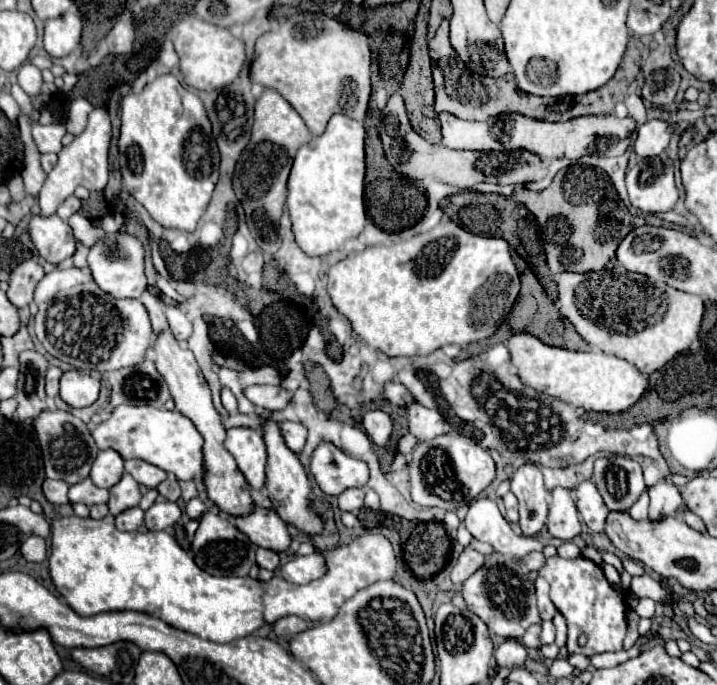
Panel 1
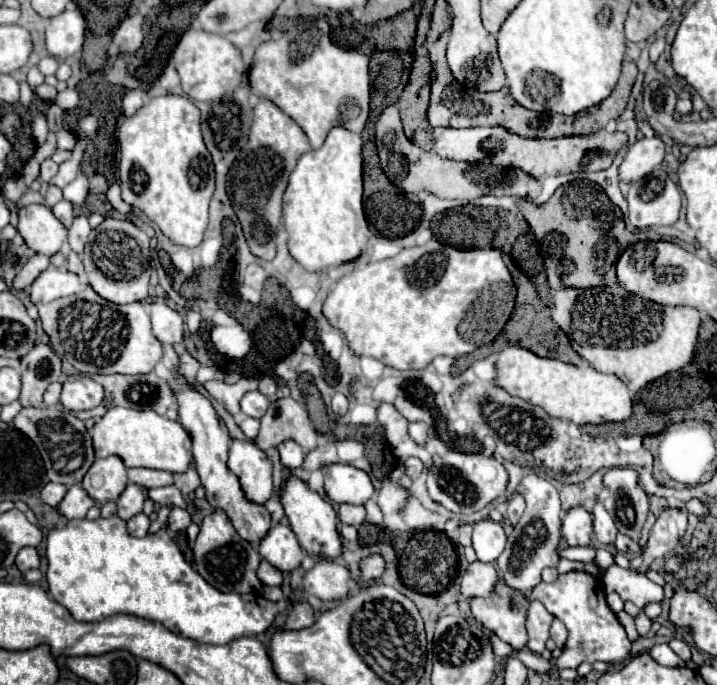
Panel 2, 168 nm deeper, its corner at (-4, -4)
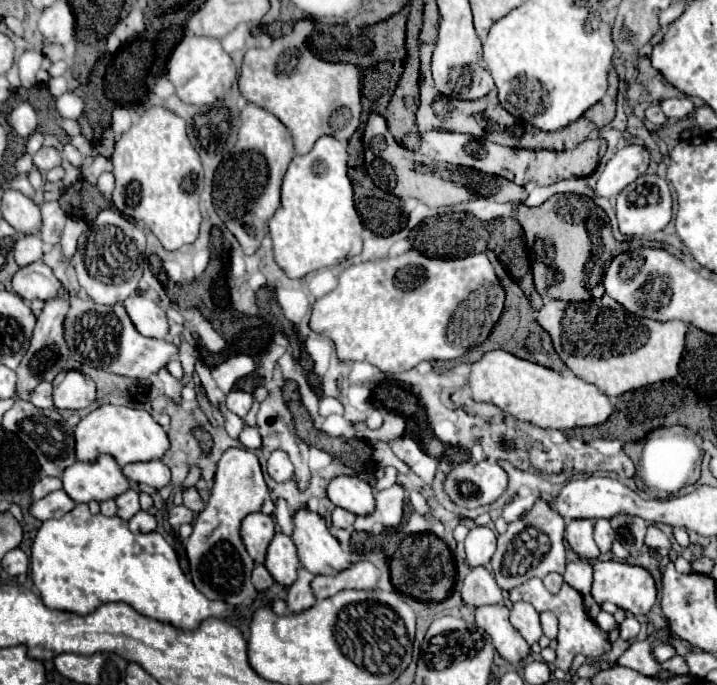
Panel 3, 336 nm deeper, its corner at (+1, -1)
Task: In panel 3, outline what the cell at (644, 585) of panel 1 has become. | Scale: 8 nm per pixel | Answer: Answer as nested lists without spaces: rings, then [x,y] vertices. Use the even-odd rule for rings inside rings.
[[[475,526],[465,538],[465,552],[469,566],[487,566],[495,552],[497,534],[489,526]]]

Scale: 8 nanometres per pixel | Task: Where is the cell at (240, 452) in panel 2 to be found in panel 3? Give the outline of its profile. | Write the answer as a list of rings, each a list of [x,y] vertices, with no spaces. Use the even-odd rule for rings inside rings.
[[[247,448],[225,450],[217,464],[215,486],[211,490],[207,508],[197,514],[193,534],[189,536],[185,546],[193,584],[209,600],[225,600],[237,608],[245,608],[255,600],[257,590],[251,584],[251,570],[255,562],[241,542],[239,524],[249,512],[261,510],[261,504],[267,494],[269,488],[265,484],[257,454]]]

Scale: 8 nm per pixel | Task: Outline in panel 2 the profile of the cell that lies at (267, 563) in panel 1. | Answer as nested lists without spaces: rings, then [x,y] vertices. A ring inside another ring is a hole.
[[[262,561],[260,567],[258,567],[258,579],[264,585],[280,585],[282,583],[282,573],[276,567],[272,567],[268,561]]]

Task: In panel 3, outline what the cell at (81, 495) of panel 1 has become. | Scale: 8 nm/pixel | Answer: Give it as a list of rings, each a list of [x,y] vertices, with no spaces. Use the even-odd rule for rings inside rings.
[[[57,490],[47,494],[45,498],[33,502],[31,506],[31,514],[39,520],[49,520],[49,518],[57,518],[57,516],[65,516],[67,512],[71,512],[77,504],[69,498],[69,494],[65,490]]]

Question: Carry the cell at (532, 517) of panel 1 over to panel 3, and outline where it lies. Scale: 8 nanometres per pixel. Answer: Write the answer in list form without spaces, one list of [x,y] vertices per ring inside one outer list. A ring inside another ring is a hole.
[[[539,498],[527,514],[509,524],[505,534],[497,536],[497,552],[491,558],[493,576],[497,584],[509,592],[509,588],[521,586],[531,578],[543,578],[549,572],[563,574],[565,570],[563,530],[565,530],[563,516],[547,500]]]

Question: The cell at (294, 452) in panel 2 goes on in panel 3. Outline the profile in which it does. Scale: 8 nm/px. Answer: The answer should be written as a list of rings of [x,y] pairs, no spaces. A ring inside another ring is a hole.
[[[277,450],[277,452],[271,452],[271,456],[267,460],[267,472],[273,480],[285,482],[293,476],[293,464],[291,464],[289,456],[285,456],[285,452]]]

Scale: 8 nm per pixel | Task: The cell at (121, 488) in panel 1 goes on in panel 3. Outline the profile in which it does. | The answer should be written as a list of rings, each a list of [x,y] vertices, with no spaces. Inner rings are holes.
[[[129,488],[121,496],[117,496],[115,502],[117,502],[117,516],[123,520],[129,520],[131,516],[135,516],[139,512],[139,492],[133,488]]]

